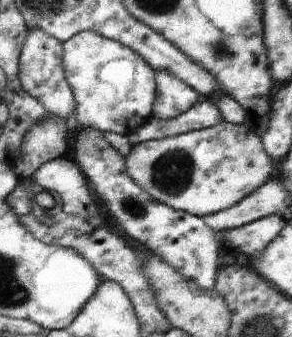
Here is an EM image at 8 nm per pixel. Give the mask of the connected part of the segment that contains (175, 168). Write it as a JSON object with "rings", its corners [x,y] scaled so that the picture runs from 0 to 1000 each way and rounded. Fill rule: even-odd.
{"rings":[[[760,362],[455,433],[432,469],[432,507],[524,593],[695,644],[801,614],[897,555],[942,501],[921,466],[897,412],[863,383],[839,368]]]}

